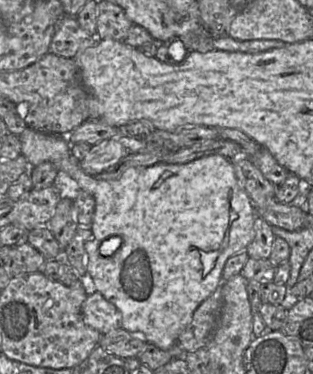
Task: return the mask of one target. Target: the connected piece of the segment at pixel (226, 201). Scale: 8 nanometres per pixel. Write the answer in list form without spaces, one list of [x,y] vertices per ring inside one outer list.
[[[26,128],[20,135],[22,154],[31,164],[31,168],[44,162],[52,162],[60,171],[66,172],[77,181],[81,190],[91,193],[95,199],[95,212],[91,225],[92,235],[85,243],[86,271],[90,277],[90,288],[101,293],[122,315],[122,328],[133,334],[139,334],[162,350],[170,350],[177,345],[181,332],[191,322],[195,310],[223,282],[223,269],[226,261],[238,252],[246,250],[255,237],[255,207],[248,194],[237,179],[233,163],[223,155],[213,154],[200,157],[184,164],[157,163],[153,166],[128,168],[117,179],[100,180],[84,172],[80,161],[71,153],[68,136],[60,136]]]

